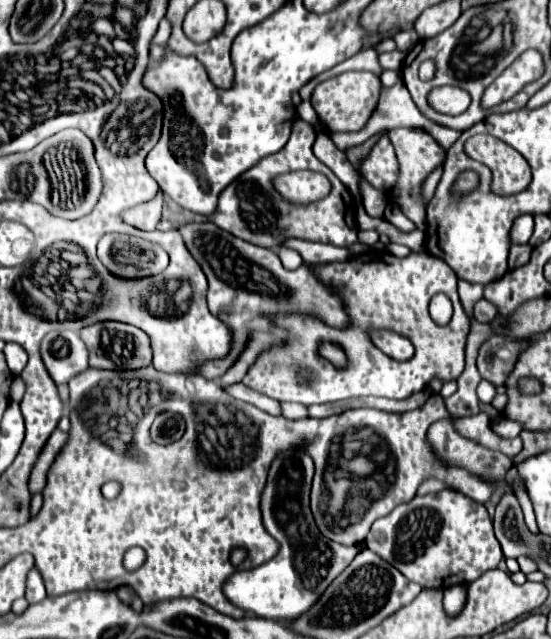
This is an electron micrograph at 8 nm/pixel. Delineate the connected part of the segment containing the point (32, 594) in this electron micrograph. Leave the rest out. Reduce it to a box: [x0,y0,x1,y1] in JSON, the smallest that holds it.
[26,569,46,603]

